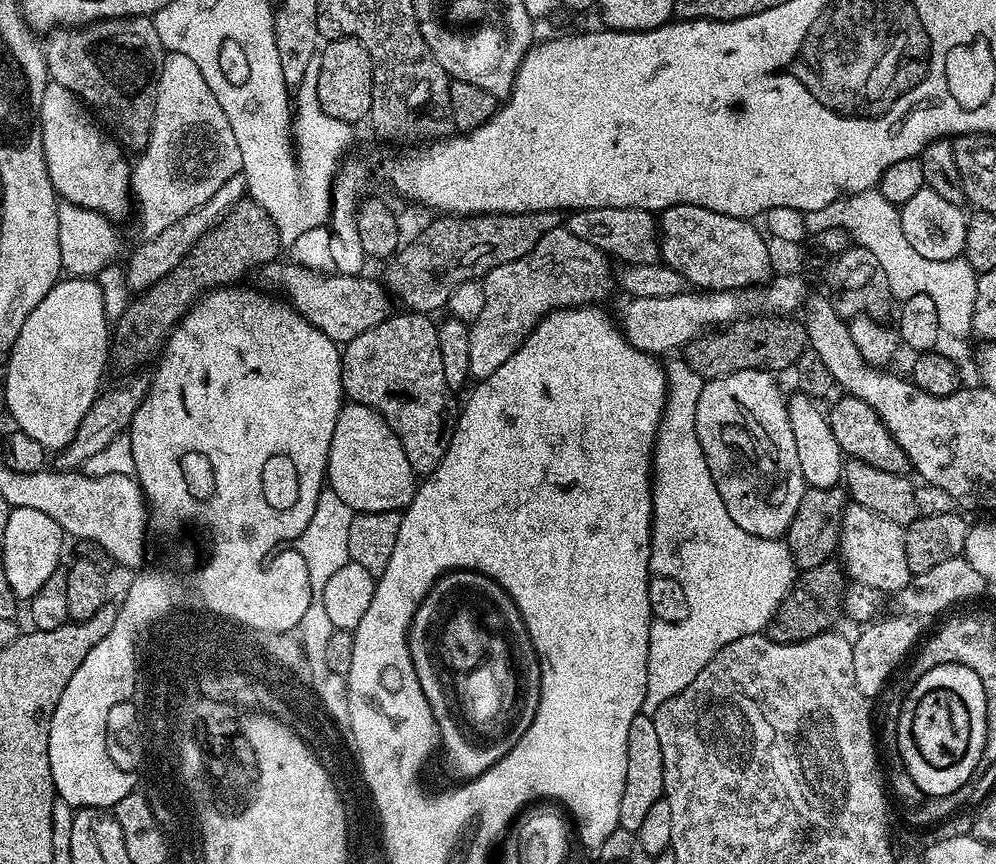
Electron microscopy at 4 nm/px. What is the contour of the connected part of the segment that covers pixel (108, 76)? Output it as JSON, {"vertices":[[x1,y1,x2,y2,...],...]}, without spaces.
{"vertices":[[123,16,98,20,94,24,80,27,65,26,53,31,47,40,43,50,51,83,66,86,66,90,80,97,125,149,145,148,148,139,152,137,152,123,156,117,158,102,158,82,162,78,162,66,166,55,162,38,158,38,158,30,152,19,146,16]]}

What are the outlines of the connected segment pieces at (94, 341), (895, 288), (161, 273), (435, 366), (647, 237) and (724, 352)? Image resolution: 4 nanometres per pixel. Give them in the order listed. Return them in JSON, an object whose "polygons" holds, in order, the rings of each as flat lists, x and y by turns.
{"polygons":[[[61,278,56,285,34,306,18,342,12,348,12,355,6,361,8,377,4,380,4,400,8,403,8,412,16,419,15,427,30,434,45,450,63,450,68,447,76,431,86,418,86,410,102,391,100,379,104,376,104,367,110,364,110,324,108,312,104,309,104,292,92,278]],[[869,190,866,192,854,192,845,194,839,200,830,202,830,206,822,206,824,212,814,210,816,216,805,215,805,226,809,233,815,234,822,230,830,230,828,224,839,224,842,230,846,230,852,236,852,243,857,248,863,248,865,252,871,252,882,264,882,269,889,278,889,290,897,301,903,302,914,294,930,294,934,306,938,306,938,322,941,333,945,337,953,336,960,340,972,331,974,322,974,298,976,297,976,278,978,273,963,258,955,260,931,260,922,258,910,242,906,242,906,234,902,234,900,225,900,208,891,204,879,190]],[[237,174,234,178,223,184,217,193,190,214,168,226,166,230,156,237,145,239,144,244,137,248,131,256,126,270,126,280,136,294,147,292,150,286,154,286,166,276,186,256,190,249,198,243,206,233,221,224,225,217,229,215,233,205,239,204,247,193,247,180,242,174]],[[411,310,393,314,378,326,358,334,348,344,343,345,340,358,340,373,347,399,354,404,364,404,374,408,383,416,406,450,406,458,417,477,427,478,437,472,444,460,446,450,456,431,456,404,454,392,446,384,445,371,442,370,442,355,439,349,437,321,431,315]],[[582,208,571,213,567,217,566,228,574,234,574,238,582,238,590,246,602,250,609,258,624,260,625,265,630,264,654,264,661,259,660,238,658,235,658,220,653,213,641,208]],[[756,314,751,318,753,320,737,319,727,326,706,331,689,341,683,349,683,359,705,381,734,374,738,370,780,374,783,368,791,369,795,366,800,355,808,348,808,335,803,323,799,319,781,318,776,314]]]}

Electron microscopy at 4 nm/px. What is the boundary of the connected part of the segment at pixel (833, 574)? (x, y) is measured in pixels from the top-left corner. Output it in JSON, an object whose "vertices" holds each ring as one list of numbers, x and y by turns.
{"vertices":[[835,559,822,562,822,566,805,568,797,575,791,592,786,594,786,598,778,606,778,610,772,616,772,621,768,624,766,635,768,639,779,644,797,644,806,642,810,638,820,636,824,632,831,632,837,626,836,619,841,619,842,609,844,607,844,590,846,587,846,573]]}

